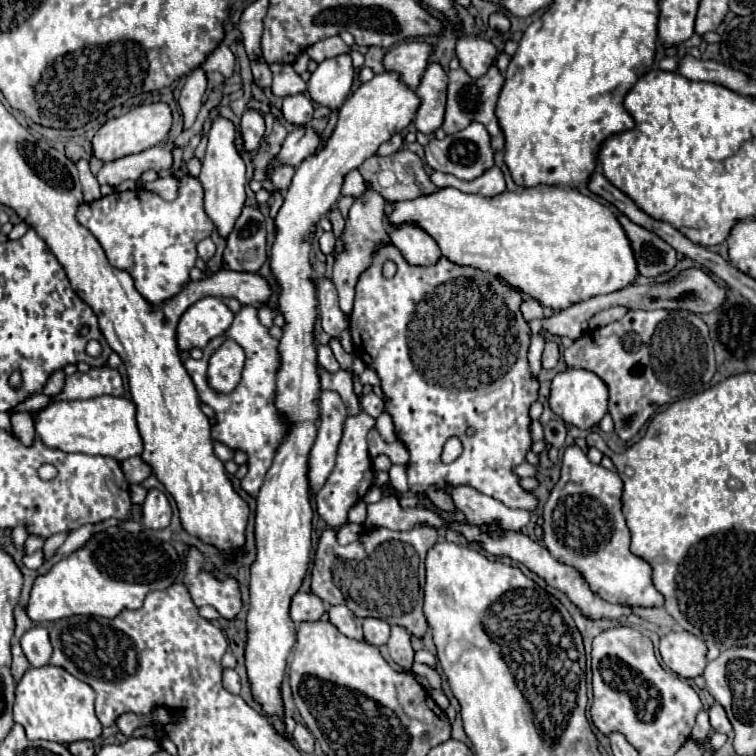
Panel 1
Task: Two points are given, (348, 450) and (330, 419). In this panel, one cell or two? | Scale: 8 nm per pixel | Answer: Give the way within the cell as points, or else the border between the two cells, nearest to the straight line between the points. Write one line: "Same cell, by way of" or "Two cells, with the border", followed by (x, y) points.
Two cells, with the border (314, 499), (335, 468), (337, 451), (343, 434), (343, 425), (348, 416)

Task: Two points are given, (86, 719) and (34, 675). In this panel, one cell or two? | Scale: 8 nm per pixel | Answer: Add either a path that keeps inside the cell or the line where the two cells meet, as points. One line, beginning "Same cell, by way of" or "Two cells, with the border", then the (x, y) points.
Same cell, by way of (66, 719), (37, 682)

